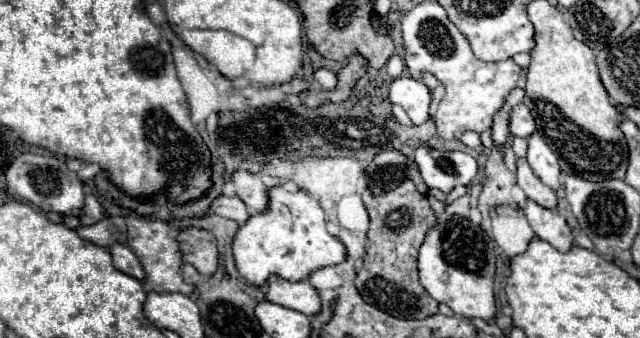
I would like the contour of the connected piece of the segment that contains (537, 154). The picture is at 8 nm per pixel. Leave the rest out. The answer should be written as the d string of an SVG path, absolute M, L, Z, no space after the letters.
M536 133L530 137L530 147L528 147L528 163L532 171L542 179L544 185L558 189L560 187L560 165L558 157L550 151L550 147L544 143L544 139Z

